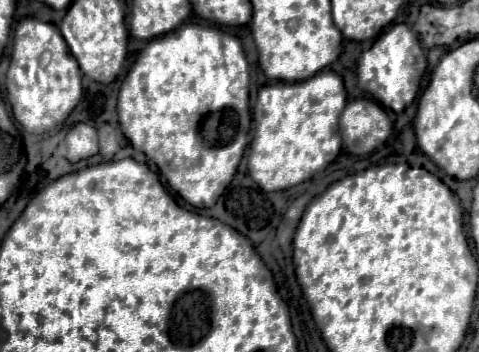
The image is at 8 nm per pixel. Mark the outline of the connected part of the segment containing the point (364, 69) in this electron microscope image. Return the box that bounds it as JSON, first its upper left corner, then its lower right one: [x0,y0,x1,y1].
[358,23,427,113]

